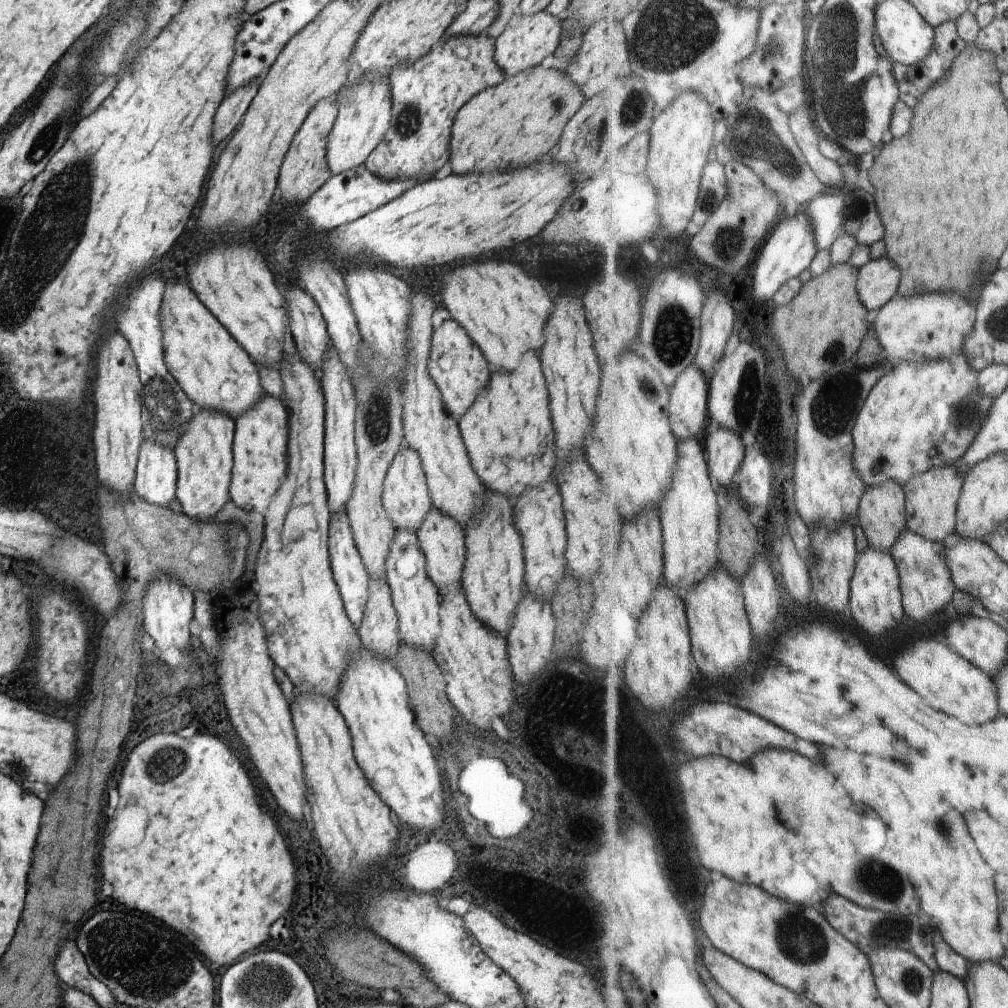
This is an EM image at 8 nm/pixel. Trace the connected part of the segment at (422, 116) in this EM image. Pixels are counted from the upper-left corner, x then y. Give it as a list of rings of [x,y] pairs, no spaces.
[[[484,34],[478,36],[456,36],[444,38],[428,55],[422,56],[414,64],[394,67],[389,84],[391,94],[392,118],[386,138],[374,148],[364,166],[378,178],[384,180],[414,180],[423,183],[437,178],[447,171],[450,152],[450,132],[454,118],[476,94],[486,88],[496,86],[505,80],[504,72],[494,62],[495,38]]]

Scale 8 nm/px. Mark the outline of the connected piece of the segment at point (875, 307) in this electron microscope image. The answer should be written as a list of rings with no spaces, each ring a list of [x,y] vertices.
[[[892,258],[872,260],[861,269],[859,290],[862,301],[873,314],[898,297],[902,286],[902,268]]]

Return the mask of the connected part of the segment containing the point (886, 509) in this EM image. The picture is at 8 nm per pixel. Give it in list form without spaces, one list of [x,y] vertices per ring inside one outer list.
[[[888,480],[880,486],[869,486],[859,517],[871,547],[893,554],[896,544],[909,529],[908,496],[904,486],[896,480]]]

